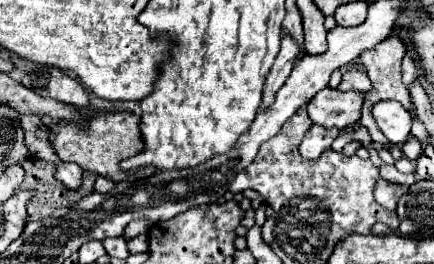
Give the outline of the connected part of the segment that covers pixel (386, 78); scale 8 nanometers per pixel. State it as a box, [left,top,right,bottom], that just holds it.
[361,36,417,148]

